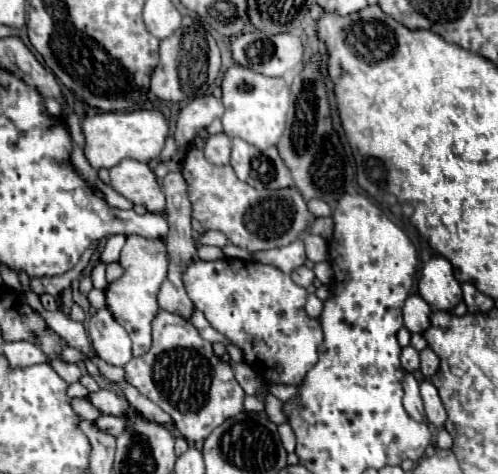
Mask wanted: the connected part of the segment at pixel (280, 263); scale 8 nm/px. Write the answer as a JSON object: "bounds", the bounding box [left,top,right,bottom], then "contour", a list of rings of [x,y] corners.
{"bounds":[253,241,305,273],"contour":[[[295,241],[287,247],[279,247],[279,249],[269,249],[269,251],[259,251],[259,253],[253,253],[253,259],[259,261],[259,263],[267,263],[267,265],[273,265],[277,267],[279,271],[283,273],[291,273],[293,269],[301,267],[305,263],[305,247],[303,247],[303,241]]]}

